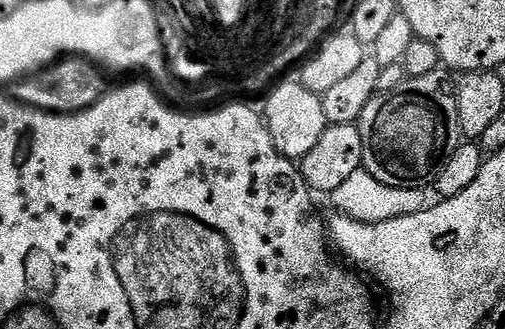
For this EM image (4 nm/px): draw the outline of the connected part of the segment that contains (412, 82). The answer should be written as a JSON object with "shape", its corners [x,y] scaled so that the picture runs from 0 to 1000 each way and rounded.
{"shape":[[[867,216],[808,237],[788,271],[749,283],[735,313],[727,313],[711,371],[719,410],[719,511],[743,532],[750,556],[792,574],[842,574],[855,565],[889,474],[917,438],[905,298],[893,258],[881,249],[879,228],[879,219]]]}

